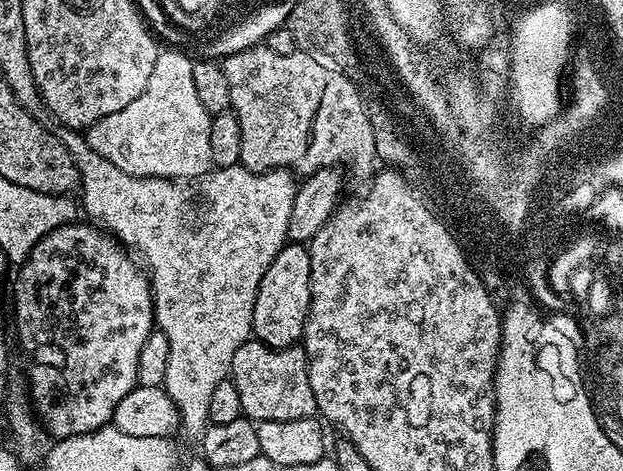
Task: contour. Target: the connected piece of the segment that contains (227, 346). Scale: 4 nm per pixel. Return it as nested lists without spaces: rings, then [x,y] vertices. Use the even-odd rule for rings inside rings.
[[[57,125],[54,133],[60,137],[62,144],[66,144],[66,148],[76,165],[76,170],[80,173],[78,195],[80,194],[79,201],[82,203],[83,213],[85,210],[89,214],[85,215],[95,225],[99,226],[101,230],[107,230],[117,242],[139,255],[142,262],[142,257],[144,257],[145,263],[143,262],[143,265],[150,271],[154,322],[158,329],[164,333],[166,340],[170,340],[170,361],[166,364],[163,388],[169,394],[170,400],[180,410],[180,425],[183,433],[196,434],[195,436],[203,435],[210,425],[208,409],[214,388],[218,388],[218,384],[225,382],[231,375],[234,352],[238,352],[238,348],[242,348],[242,344],[253,337],[252,321],[254,320],[254,300],[258,296],[258,284],[262,284],[262,276],[266,276],[266,268],[270,268],[270,264],[274,264],[274,256],[278,256],[278,252],[289,241],[290,210],[294,208],[294,196],[298,185],[297,175],[286,170],[267,170],[259,174],[237,164],[213,169],[207,176],[192,181],[171,178],[139,178],[138,176],[130,176],[130,172],[124,172],[122,168],[118,168],[118,164],[110,164],[110,160],[106,160],[106,156],[94,152],[94,148],[90,148],[87,137],[81,131],[72,130],[69,126]]]

